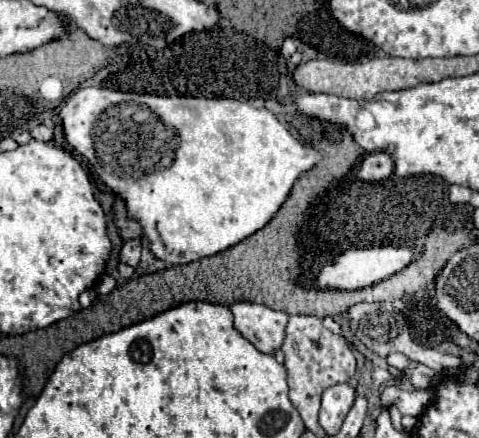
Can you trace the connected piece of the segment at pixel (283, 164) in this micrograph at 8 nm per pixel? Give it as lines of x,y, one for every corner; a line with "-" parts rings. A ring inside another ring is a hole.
79,88
69,94
59,118
65,140
89,162
91,172
125,200
127,216
141,224
155,258
173,266
213,256
261,230
281,208
299,174
321,160
321,154
295,140
275,114
233,98
151,96
109,88
-
159,124
161,132
157,130

